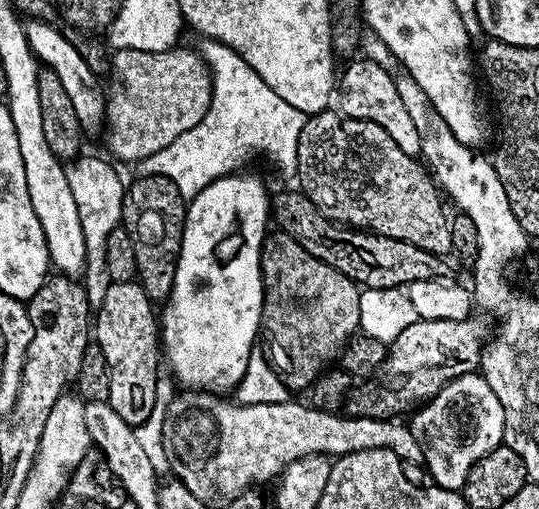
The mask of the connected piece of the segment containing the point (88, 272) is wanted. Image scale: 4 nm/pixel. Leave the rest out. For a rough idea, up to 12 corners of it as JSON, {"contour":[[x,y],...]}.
{"contour":[[102,158],[65,165],[97,308],[111,284],[106,238],[123,219],[126,186]]}

